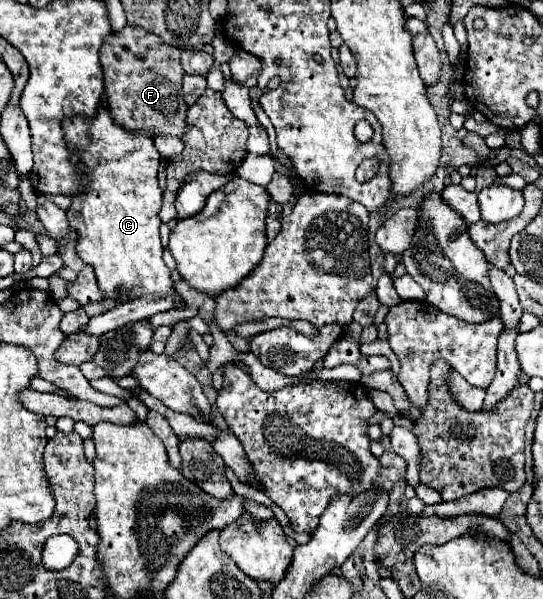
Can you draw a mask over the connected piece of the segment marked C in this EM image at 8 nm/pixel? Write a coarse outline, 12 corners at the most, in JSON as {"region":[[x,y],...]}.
{"region":[[94,117],[64,119],[84,193],[76,251],[104,297],[184,301],[162,261],[160,155]]}

